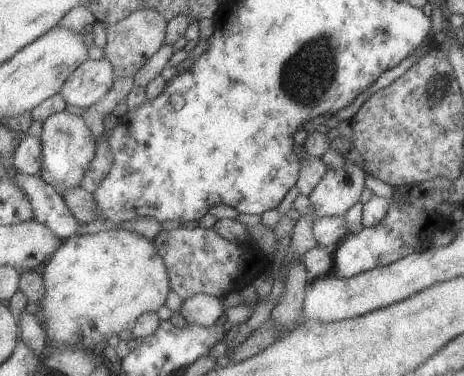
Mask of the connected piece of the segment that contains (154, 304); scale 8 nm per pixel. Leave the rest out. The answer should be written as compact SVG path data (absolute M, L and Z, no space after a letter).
M118 228L117 230L109 230L98 232L95 234L76 235L68 238L64 243L51 255L49 263L44 267L43 282L45 287L44 297L37 303L39 312L35 315L38 322L43 327L45 337L49 347L54 348L86 348L89 350L100 350L106 347L106 338L112 333L118 335L120 331L128 331L134 327L135 321L146 312L156 312L162 305L165 305L168 299L168 292L171 291L169 282L169 273L165 266L162 256L159 251L156 251L156 246L153 240L148 240L138 232L130 232Z

